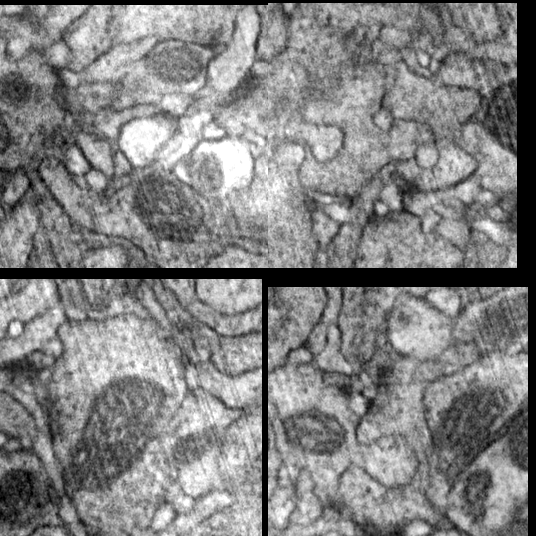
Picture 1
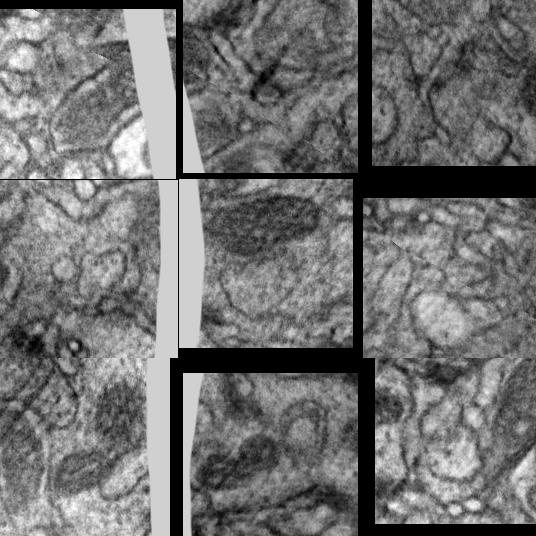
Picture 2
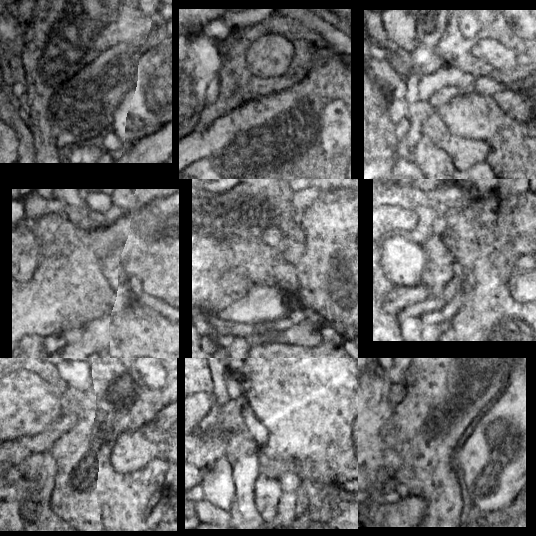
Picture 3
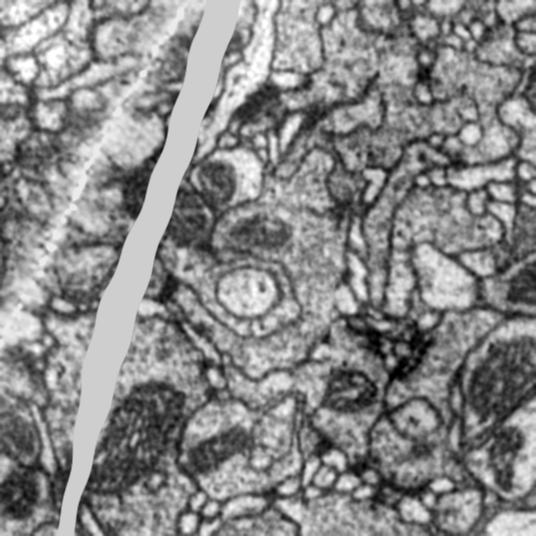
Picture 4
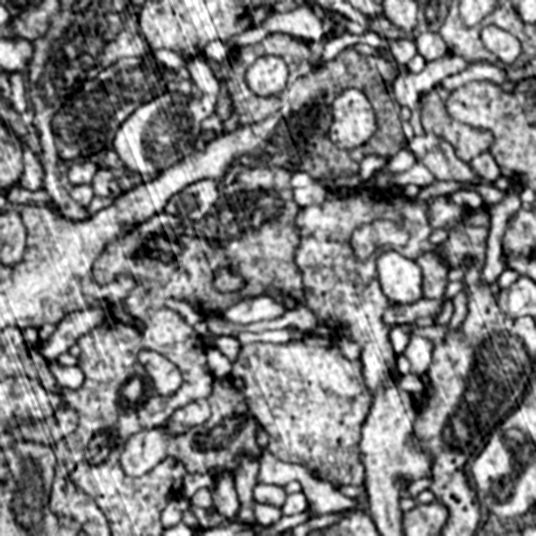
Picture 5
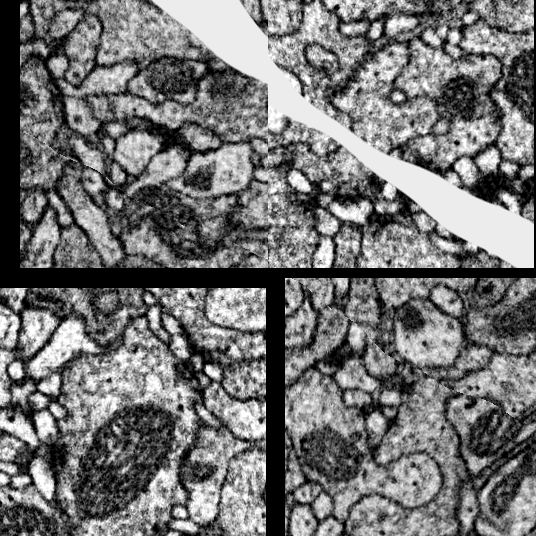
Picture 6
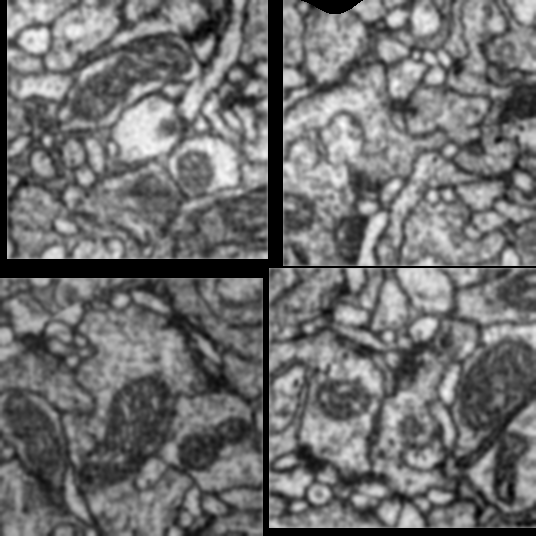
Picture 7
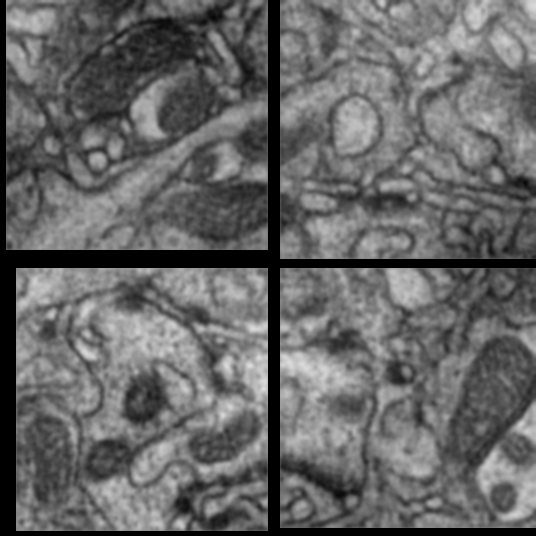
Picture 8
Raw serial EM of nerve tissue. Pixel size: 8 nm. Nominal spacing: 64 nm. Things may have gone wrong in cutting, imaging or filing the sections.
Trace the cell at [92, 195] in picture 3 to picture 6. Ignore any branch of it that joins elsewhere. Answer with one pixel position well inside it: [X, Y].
[116, 202]

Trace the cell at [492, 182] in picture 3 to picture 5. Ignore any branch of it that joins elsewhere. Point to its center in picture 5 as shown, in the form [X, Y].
[466, 200]

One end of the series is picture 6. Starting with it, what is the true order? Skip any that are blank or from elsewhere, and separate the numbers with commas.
6, 1, 4, 7, 2, 8, 5, 3

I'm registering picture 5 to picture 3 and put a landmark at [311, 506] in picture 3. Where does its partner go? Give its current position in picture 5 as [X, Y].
[312, 512]

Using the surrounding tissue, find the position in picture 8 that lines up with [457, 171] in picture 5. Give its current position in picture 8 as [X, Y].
[460, 177]

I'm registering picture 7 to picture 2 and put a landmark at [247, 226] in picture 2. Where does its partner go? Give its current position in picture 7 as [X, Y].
[238, 214]

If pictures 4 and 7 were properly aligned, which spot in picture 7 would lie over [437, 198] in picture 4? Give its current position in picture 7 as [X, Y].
[444, 213]

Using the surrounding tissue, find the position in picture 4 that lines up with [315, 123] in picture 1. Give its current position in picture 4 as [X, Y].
[347, 133]

